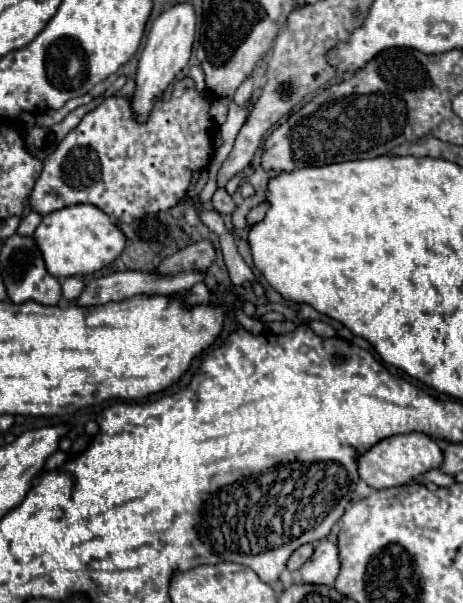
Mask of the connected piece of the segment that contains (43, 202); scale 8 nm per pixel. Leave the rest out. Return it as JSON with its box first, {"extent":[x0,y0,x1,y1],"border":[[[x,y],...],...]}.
{"extent":[30,77,216,223],"border":[[[190,77],[176,81],[168,99],[156,99],[156,107],[148,123],[136,123],[132,119],[132,107],[128,97],[108,97],[100,107],[90,111],[80,125],[70,131],[56,147],[48,159],[44,159],[44,169],[30,193],[30,207],[40,215],[48,215],[62,207],[90,203],[102,209],[110,219],[120,223],[132,223],[146,213],[158,213],[174,207],[182,195],[186,195],[190,185],[192,169],[206,169],[214,157],[212,135],[216,131],[208,107],[210,97],[202,97]]]}

